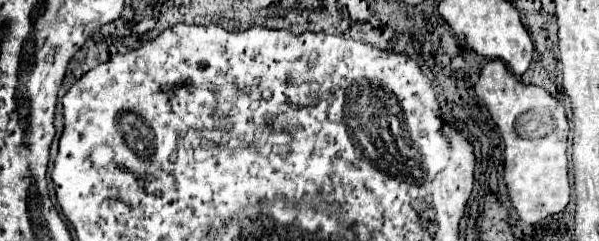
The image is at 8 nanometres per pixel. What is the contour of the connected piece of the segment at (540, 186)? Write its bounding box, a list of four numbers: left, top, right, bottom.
[474,60,568,224]

